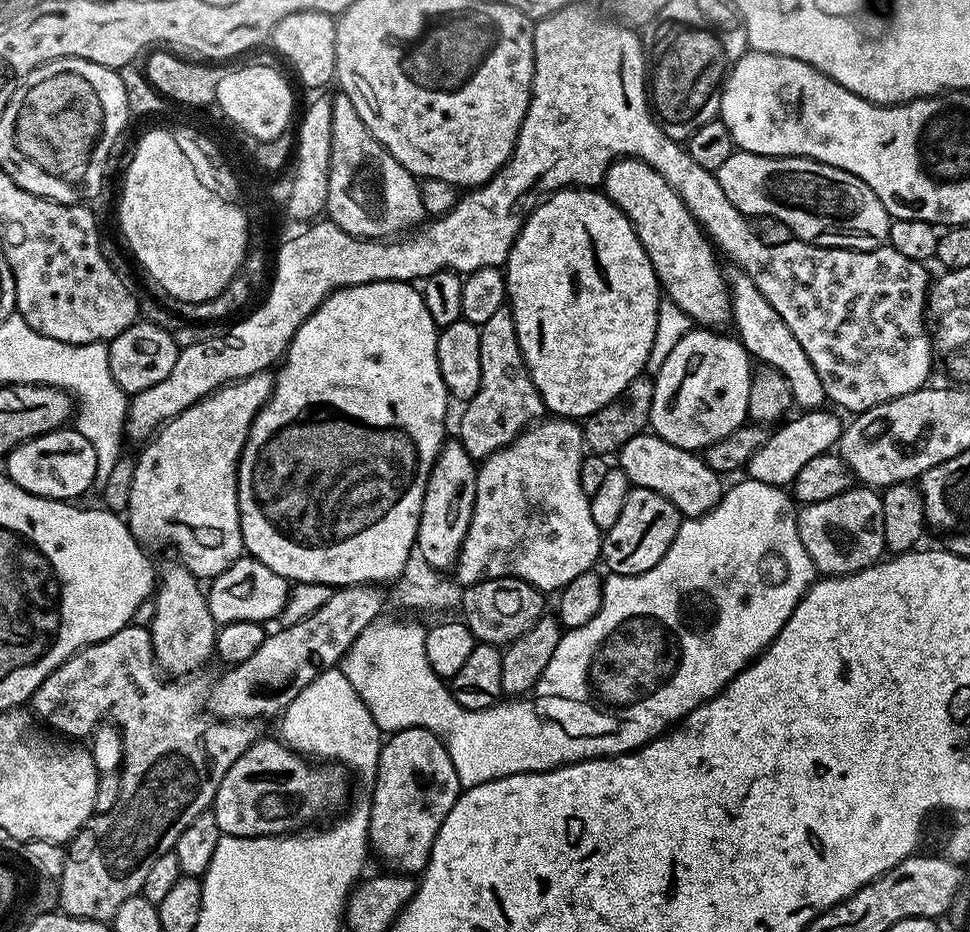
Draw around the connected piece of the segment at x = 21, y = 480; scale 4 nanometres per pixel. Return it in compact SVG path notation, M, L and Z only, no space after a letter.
M65 426L19 444L6 457L6 474L22 490L48 500L75 501L88 487L96 484L94 446L75 427Z

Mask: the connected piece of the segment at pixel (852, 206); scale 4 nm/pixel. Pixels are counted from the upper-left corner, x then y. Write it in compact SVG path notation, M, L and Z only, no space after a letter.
M733 150L715 174L726 198L734 202L737 210L749 218L778 218L790 226L797 240L846 250L878 250L888 244L893 219L886 206L862 178L854 178L846 170L804 156L759 156Z

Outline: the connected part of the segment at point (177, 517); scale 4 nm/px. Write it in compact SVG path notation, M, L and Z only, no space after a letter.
M266 371L237 380L235 384L225 384L205 400L182 410L182 414L169 420L143 445L144 453L136 460L134 486L130 486L126 513L128 529L141 546L169 544L180 555L177 556L179 563L186 565L198 578L215 578L240 559L244 552L244 539L238 510L236 471L250 426L264 403L271 398L273 383L273 373Z

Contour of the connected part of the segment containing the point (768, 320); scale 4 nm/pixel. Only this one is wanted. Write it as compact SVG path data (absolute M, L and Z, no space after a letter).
M736 274L730 280L730 320L733 325L736 323L735 335L744 345L749 357L778 370L782 378L790 382L792 402L797 409L816 410L823 405L820 403L825 403L822 381L818 379L818 370L814 370L810 358L806 358L806 350L798 346L798 338L790 334L790 326L786 326L786 322L778 318L778 310L774 310L774 306L770 306L770 302L762 298L762 290L758 290L752 279L743 274Z

